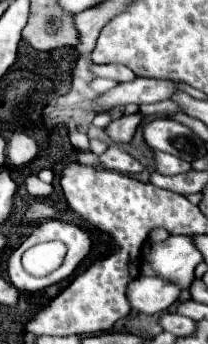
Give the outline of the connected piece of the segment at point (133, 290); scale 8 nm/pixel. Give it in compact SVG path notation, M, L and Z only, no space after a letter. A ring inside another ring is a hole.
M139 275L129 285L127 297L135 311L153 315L153 313L163 313L169 305L173 305L179 299L179 293L181 289L175 287L173 283Z

